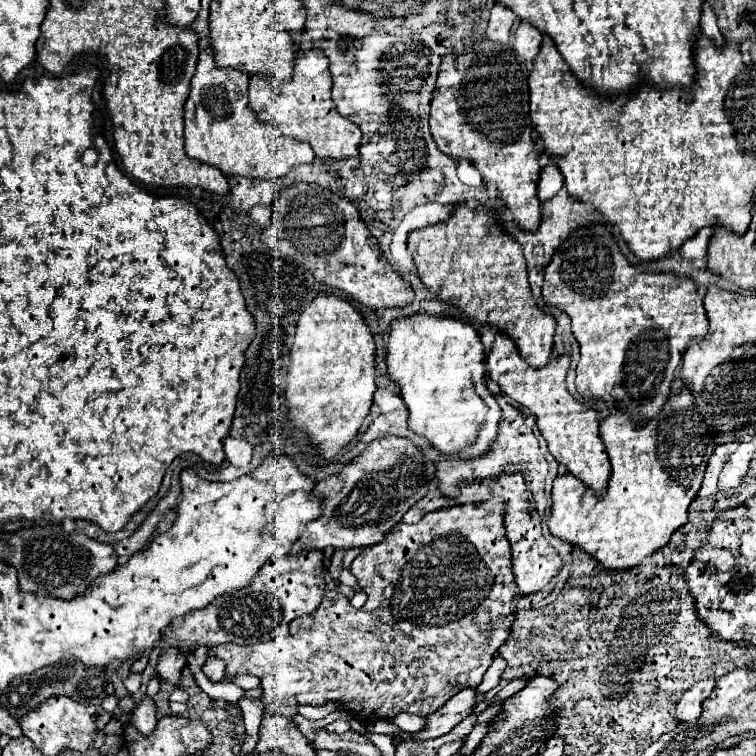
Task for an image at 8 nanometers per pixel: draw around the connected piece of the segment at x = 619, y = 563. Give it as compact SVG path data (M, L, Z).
M685 389L679 395L669 397L661 415L657 415L653 423L635 425L631 419L625 419L625 415L615 413L600 423L600 435L613 467L607 495L597 497L571 473L559 475L553 481L553 507L547 525L553 537L579 547L587 555L593 555L601 567L609 571L623 571L663 549L673 531L687 523L687 507L701 487L705 465L715 445L713 439L709 439L709 427L705 427L705 423L701 423L701 415L693 411L693 403L689 403L689 393Z

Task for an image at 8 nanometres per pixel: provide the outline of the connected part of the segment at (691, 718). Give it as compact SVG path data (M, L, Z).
M705 679L691 689L687 689L681 697L681 701L675 707L675 719L679 723L695 723L701 715L701 703L715 687L715 679Z

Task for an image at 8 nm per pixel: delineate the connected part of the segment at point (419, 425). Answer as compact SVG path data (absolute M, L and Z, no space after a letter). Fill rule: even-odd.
M411 315L393 321L389 327L387 345L387 371L391 381L401 393L409 409L407 427L425 437L443 455L475 459L489 451L497 441L497 427L501 419L501 409L493 395L485 387L485 347L473 325L451 319L451 317L431 317L431 315Z

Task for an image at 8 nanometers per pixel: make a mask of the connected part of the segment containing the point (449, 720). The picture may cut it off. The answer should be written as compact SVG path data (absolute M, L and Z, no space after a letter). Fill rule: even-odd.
M463 689L457 695L453 695L441 709L431 713L427 717L427 723L417 733L405 733L399 731L399 737L403 741L427 741L437 739L445 733L449 733L457 723L461 723L475 707L475 689Z

